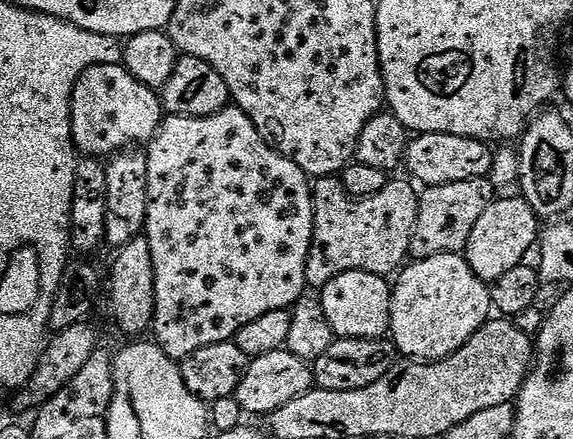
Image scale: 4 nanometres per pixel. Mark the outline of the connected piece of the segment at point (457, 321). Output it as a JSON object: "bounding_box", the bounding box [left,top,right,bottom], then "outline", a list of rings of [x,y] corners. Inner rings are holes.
{"bounding_box":[389,252,493,359],"outline":[[[462,252],[420,258],[394,278],[389,322],[396,347],[407,356],[404,358],[435,359],[448,352],[447,345],[464,345],[487,323],[493,313],[491,290],[488,282],[472,271]]]}

